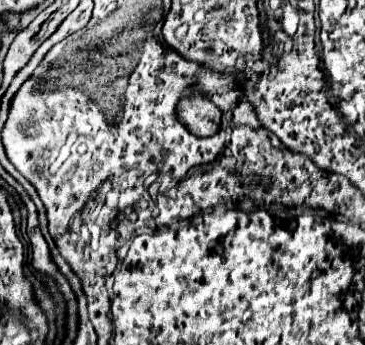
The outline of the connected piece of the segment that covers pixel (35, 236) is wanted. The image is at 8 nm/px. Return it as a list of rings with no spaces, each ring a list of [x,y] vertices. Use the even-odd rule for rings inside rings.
[[[39,227],[29,231],[29,241],[31,241],[31,247],[33,247],[33,267],[47,273],[47,275],[55,275],[55,279],[61,279],[61,273],[51,259],[51,249],[49,249]]]

